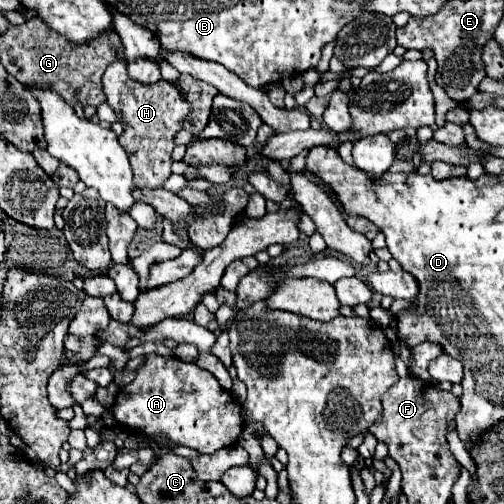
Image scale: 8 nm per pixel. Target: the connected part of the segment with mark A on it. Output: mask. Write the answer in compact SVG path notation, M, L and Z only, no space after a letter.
M156 353L146 355L144 363L136 369L134 381L120 389L112 407L112 417L118 425L128 427L130 433L142 433L148 439L168 439L170 443L180 443L200 453L216 453L222 447L234 445L240 437L240 431L244 429L240 405L228 391L220 387L212 373L200 369L196 363L186 363L178 357L164 357Z

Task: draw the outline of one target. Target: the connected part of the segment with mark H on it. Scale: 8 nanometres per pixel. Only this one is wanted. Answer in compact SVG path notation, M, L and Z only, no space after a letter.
M114 61L104 77L104 95L106 103L122 119L124 133L118 137L120 145L130 157L134 169L134 183L138 189L162 189L164 181L172 175L172 149L176 147L174 137L182 129L184 117L190 113L190 103L182 97L180 89L174 83L158 81L154 85L142 85L132 81L126 75L126 61Z

